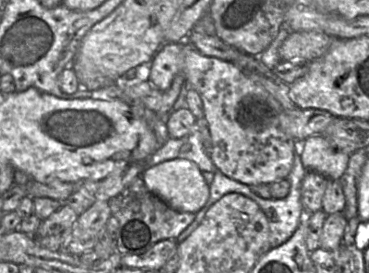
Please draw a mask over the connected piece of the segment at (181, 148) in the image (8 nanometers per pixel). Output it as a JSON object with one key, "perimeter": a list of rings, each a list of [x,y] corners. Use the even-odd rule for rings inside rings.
{"perimeter":[[[196,126],[185,137],[178,139],[169,137],[167,142],[144,162],[144,169],[177,158],[194,162],[201,172],[214,173],[217,171],[214,163],[205,152],[200,132]]]}

